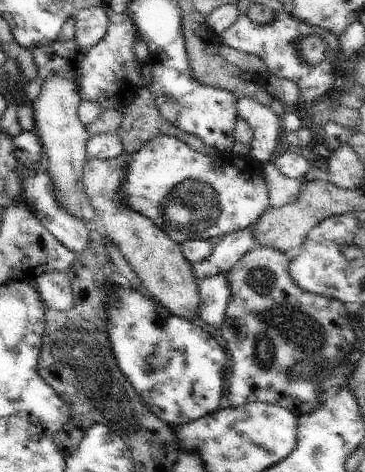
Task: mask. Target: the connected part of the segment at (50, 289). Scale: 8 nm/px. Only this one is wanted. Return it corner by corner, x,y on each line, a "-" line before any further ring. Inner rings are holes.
49,270
34,279
36,289
48,308
66,311
73,306
73,293
65,271

